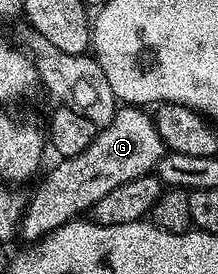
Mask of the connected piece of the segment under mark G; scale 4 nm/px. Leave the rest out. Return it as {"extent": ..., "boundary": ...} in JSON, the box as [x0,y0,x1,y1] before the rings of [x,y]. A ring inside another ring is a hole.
{"extent":[19,106,166,242],"boundary":[[[140,106],[117,107],[109,124],[97,131],[82,154],[55,161],[57,164],[37,186],[36,193],[27,197],[24,215],[20,218],[19,239],[27,242],[43,240],[48,233],[65,227],[81,214],[87,213],[98,202],[98,198],[106,198],[110,190],[118,190],[118,186],[134,182],[155,169],[166,149],[164,139],[156,129],[155,119],[144,112],[147,111]]]}

